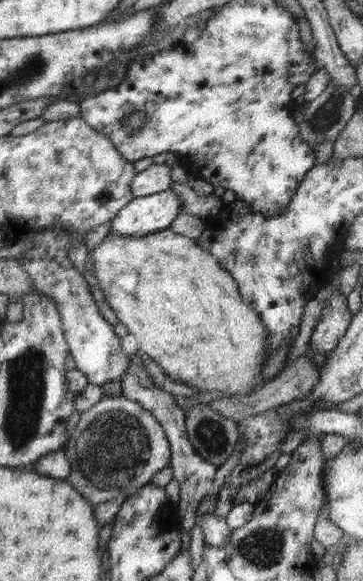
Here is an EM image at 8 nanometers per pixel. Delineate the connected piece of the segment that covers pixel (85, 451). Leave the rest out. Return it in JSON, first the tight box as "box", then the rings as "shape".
{"box":[62,394,170,505],"shape":[[[123,394],[104,396],[80,417],[62,450],[70,462],[68,483],[92,505],[134,493],[170,465],[170,442],[155,415]]]}

